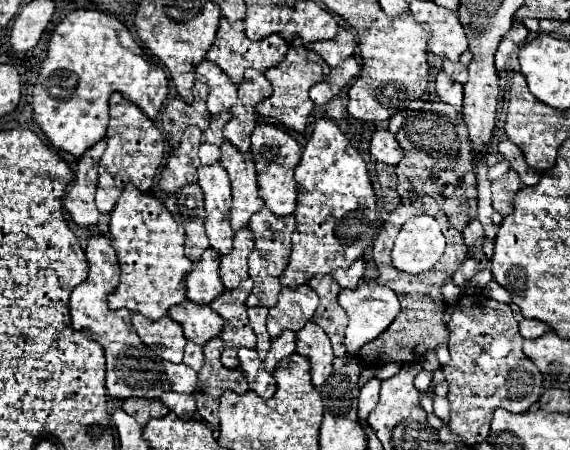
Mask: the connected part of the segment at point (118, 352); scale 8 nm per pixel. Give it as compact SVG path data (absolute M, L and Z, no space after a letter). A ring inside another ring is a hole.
M90 235L86 245L86 259L88 259L88 277L74 287L70 295L70 317L74 329L88 329L92 337L104 347L106 353L106 389L108 395L118 399L128 397L146 397L146 399L160 399L164 391L168 391L168 381L164 377L164 365L158 357L146 347L140 337L130 327L130 311L120 309L112 311L106 303L106 295L116 289L120 267L116 259L116 251L112 247L112 239L108 235Z

